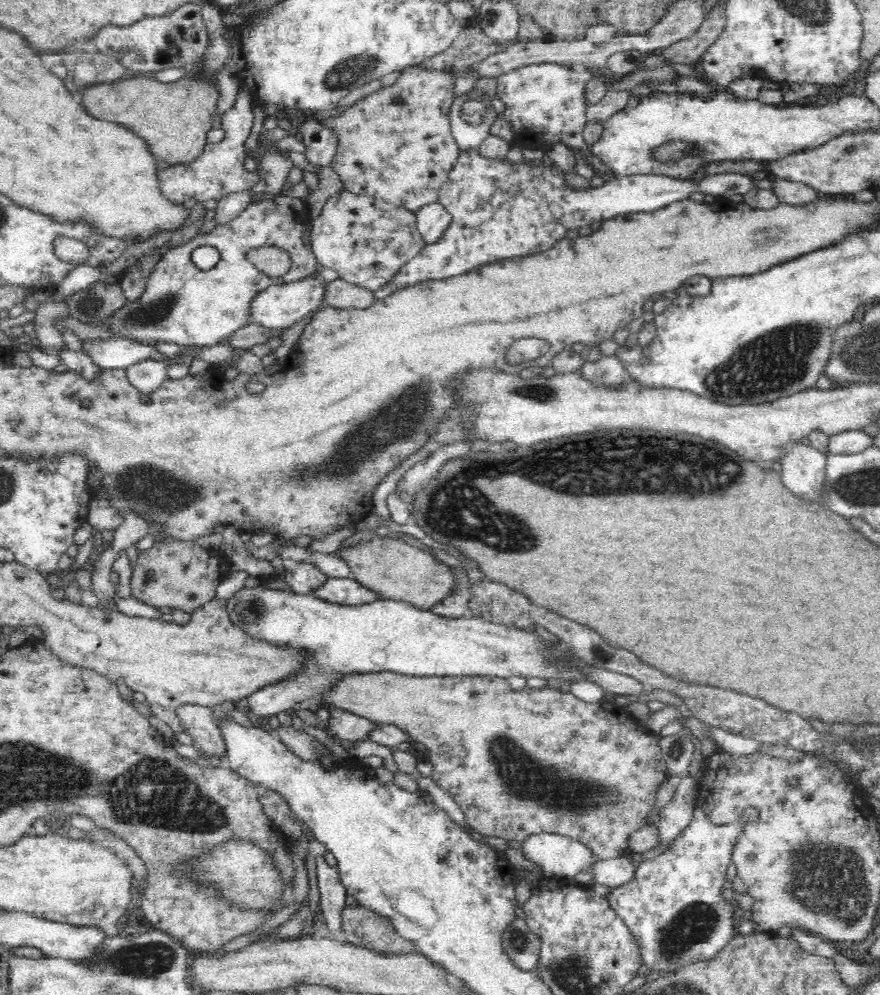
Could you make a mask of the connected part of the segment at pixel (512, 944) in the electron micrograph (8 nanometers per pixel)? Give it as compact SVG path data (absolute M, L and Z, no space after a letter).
M517 917L502 934L504 951L522 971L532 972L538 968L539 936L530 930L525 919Z

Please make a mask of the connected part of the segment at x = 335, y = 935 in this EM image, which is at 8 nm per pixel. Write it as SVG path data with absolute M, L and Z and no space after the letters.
M318 855L311 860L316 863L317 867L320 892L319 904L328 927L328 938L343 940L342 910L345 908L346 889L340 881L337 867L330 867L324 861L324 855Z

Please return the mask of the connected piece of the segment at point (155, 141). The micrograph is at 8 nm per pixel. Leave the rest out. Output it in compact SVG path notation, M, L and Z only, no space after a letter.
M138 75L132 79L92 84L86 87L82 95L77 95L77 97L90 116L120 124L136 136L140 136L145 141L149 153L157 162L180 165L192 164L200 156L206 144L206 134L212 129L212 116L215 114L219 95L219 91L210 82L204 83L200 79L188 79L187 75L170 83L148 79L147 75Z

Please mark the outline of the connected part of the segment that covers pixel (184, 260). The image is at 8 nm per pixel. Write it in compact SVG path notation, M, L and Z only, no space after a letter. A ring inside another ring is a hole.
M276 195L272 199L266 199L256 204L251 203L246 210L234 217L234 220L222 226L216 226L207 234L197 234L192 240L174 246L161 256L160 262L148 276L146 288L138 301L130 302L125 308L114 312L110 320L100 324L109 324L114 335L136 340L144 345L156 344L156 342L168 342L180 346L210 346L220 343L226 337L248 325L250 311L255 297L266 288L275 284L286 284L296 280L302 280L306 276L315 274L319 263L312 249L302 241L304 225L311 221L307 204L303 199L297 199L288 195ZM200 246L214 246L219 250L219 264L212 270L199 270L192 263L192 250ZM262 246L274 246L285 250L291 258L291 268L288 274L281 278L272 279L261 272L256 265L249 262L249 250L262 248Z

